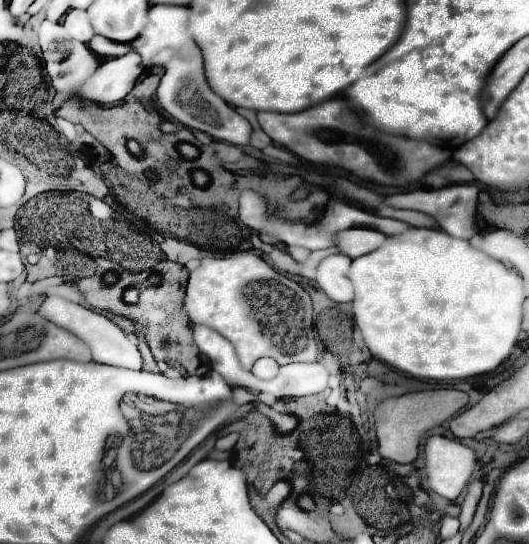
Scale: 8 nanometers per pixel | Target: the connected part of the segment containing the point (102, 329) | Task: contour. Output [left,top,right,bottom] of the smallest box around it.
[39,296,143,370]

